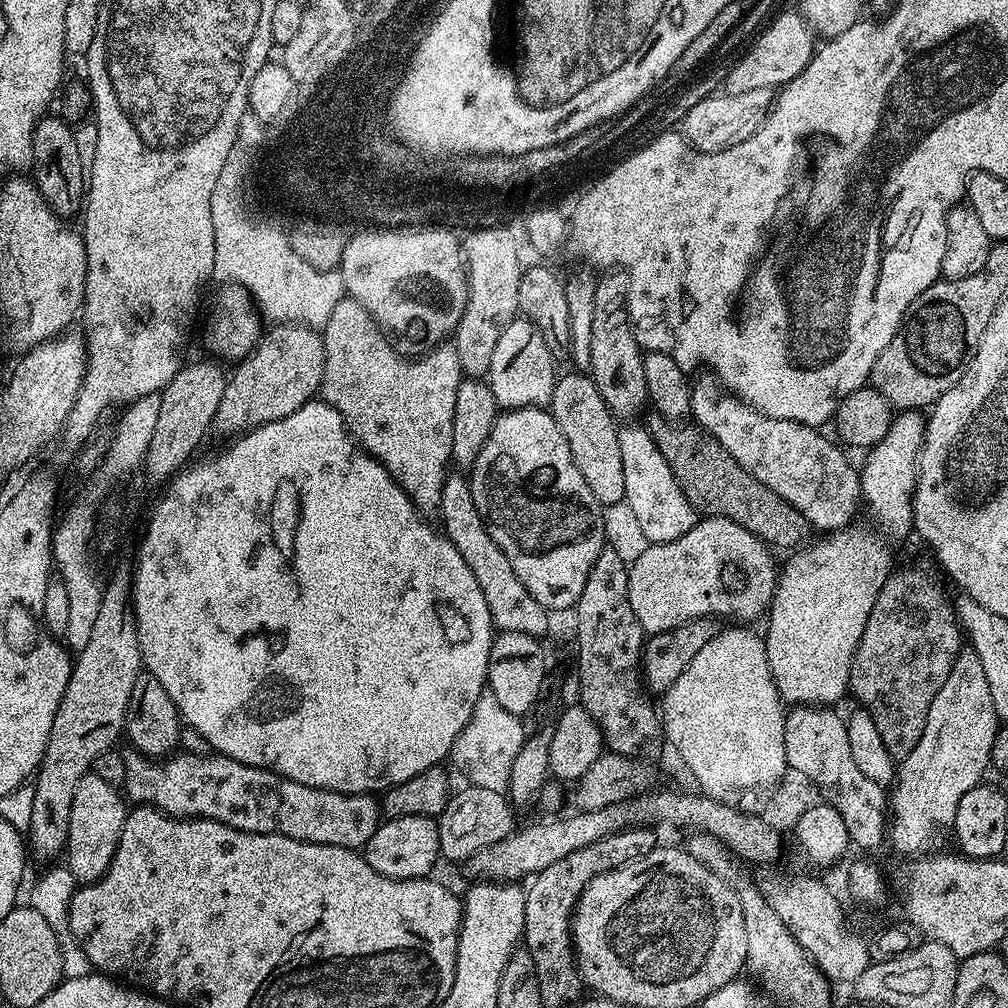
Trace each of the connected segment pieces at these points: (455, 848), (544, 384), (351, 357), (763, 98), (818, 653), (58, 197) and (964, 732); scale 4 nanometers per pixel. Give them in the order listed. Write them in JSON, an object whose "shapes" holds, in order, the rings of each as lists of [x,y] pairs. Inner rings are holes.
{"shapes":[[[[464,786],[459,792],[460,789],[449,799],[446,810],[438,817],[438,842],[440,855],[445,861],[467,862],[471,856],[478,854],[478,850],[511,836],[517,824],[512,817],[514,805],[505,793],[471,786]]],[[[517,318],[507,324],[498,338],[498,346],[494,346],[494,358],[490,358],[486,377],[497,405],[504,410],[551,405],[558,379],[556,364],[552,360],[555,360],[554,353],[531,320]]],[[[343,298],[322,327],[324,338],[324,381],[320,392],[324,403],[334,406],[348,427],[348,435],[370,453],[402,486],[422,514],[435,513],[442,502],[442,486],[450,475],[454,401],[462,379],[456,345],[445,342],[425,351],[417,360],[407,360],[392,349],[393,341],[377,326],[376,320],[356,300]]],[[[771,88],[742,90],[741,92],[721,91],[710,95],[700,102],[682,119],[682,135],[697,152],[721,152],[746,142],[760,128],[764,119],[772,111],[774,92]]],[[[841,530],[829,532],[824,540],[813,539],[795,549],[779,569],[772,607],[766,613],[768,633],[763,633],[764,649],[780,699],[788,706],[836,706],[849,691],[848,679],[856,647],[866,630],[866,618],[874,602],[894,571],[892,552],[884,540],[872,532]]],[[[52,115],[41,116],[32,135],[30,176],[48,205],[60,216],[72,218],[81,211],[86,199],[86,156],[80,153],[80,144],[67,124],[69,121],[63,115]]],[[[971,650],[961,651],[950,670],[950,674],[946,678],[946,682],[942,682],[942,690],[938,690],[938,695],[934,697],[934,702],[930,702],[930,714],[926,714],[926,730],[922,730],[922,738],[918,738],[918,746],[914,746],[914,750],[910,750],[910,754],[906,754],[895,769],[895,781],[890,788],[890,819],[886,824],[886,840],[889,845],[892,843],[894,851],[908,856],[904,858],[920,858],[935,849],[932,847],[936,844],[936,831],[939,830],[940,824],[951,825],[956,819],[958,802],[962,802],[962,794],[966,794],[985,779],[984,771],[989,771],[992,763],[992,747],[994,746],[994,738],[997,731],[998,721],[996,719],[996,711],[994,710],[994,698],[990,698],[990,686],[986,682],[986,673],[982,671],[982,662],[978,662],[978,654],[976,652]]]]}

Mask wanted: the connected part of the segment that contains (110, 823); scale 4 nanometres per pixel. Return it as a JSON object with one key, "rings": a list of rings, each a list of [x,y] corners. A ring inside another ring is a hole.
{"rings":[[[95,774],[84,776],[82,782],[78,782],[78,790],[74,790],[74,806],[70,806],[66,866],[76,875],[77,881],[99,880],[114,858],[126,815],[125,801],[122,796],[120,801],[119,795],[121,796],[121,793],[113,784],[103,781]]]}

